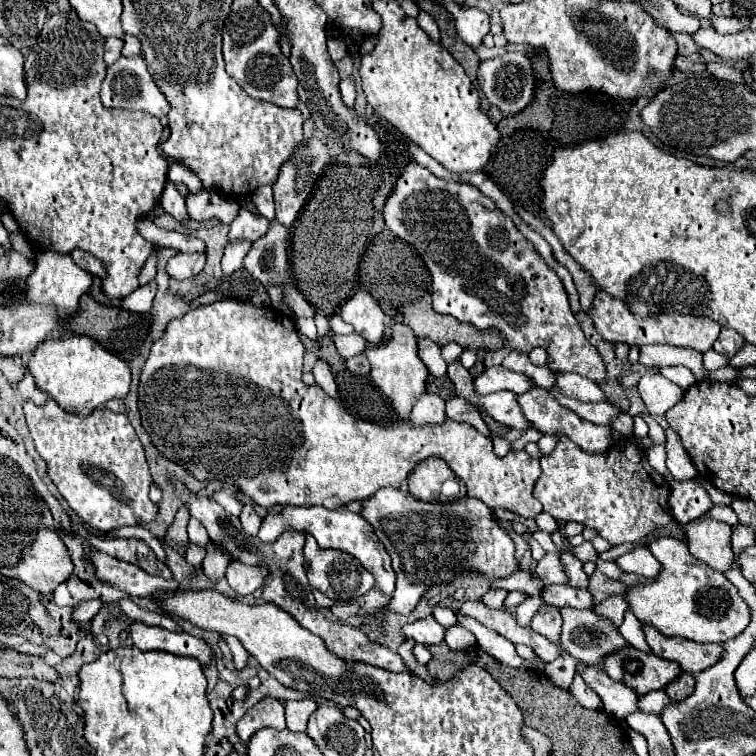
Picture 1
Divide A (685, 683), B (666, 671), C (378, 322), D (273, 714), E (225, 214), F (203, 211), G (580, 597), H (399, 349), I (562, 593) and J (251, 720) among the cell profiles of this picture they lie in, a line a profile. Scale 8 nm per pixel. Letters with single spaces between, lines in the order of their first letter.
A
B
C
D J
E F
G I
H

